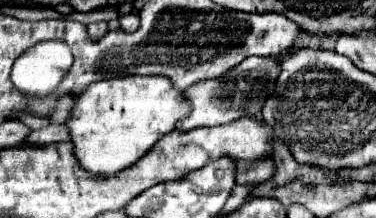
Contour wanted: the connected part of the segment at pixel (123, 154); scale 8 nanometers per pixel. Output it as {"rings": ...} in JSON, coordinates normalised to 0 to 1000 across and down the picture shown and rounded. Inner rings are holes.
{"rings":[[[335,344],[319,362],[245,381],[245,399],[223,417],[223,436],[207,436],[191,491],[191,528],[181,546],[181,583],[213,757],[261,803],[303,803],[335,766],[351,766],[367,729],[378,729],[441,610],[463,601],[468,564],[495,546],[505,509],[511,509],[505,454],[495,445],[489,417],[468,408],[447,353]]]}

